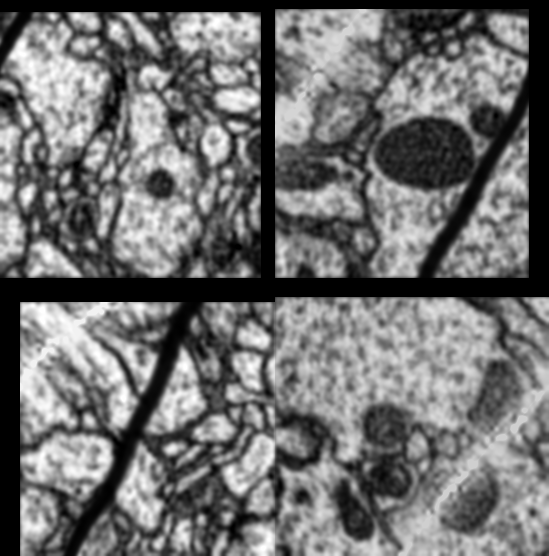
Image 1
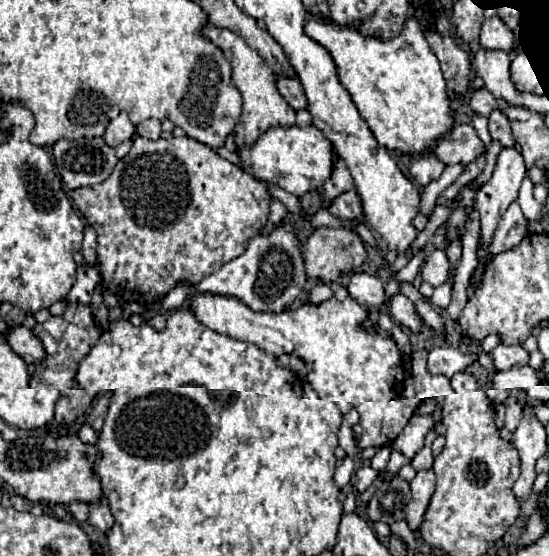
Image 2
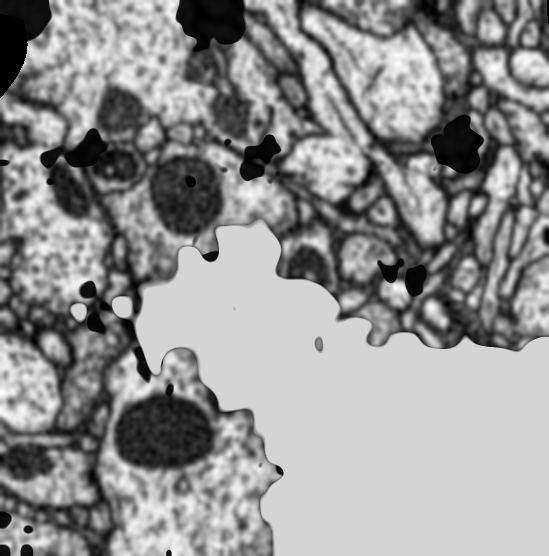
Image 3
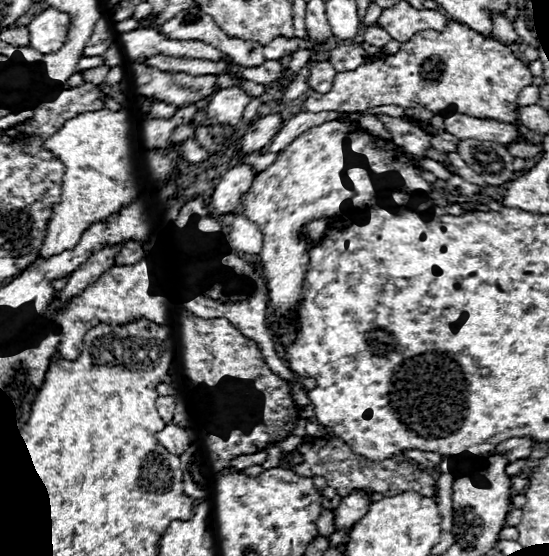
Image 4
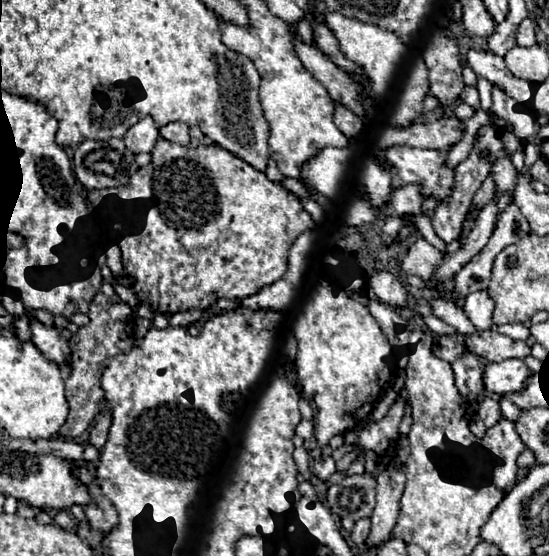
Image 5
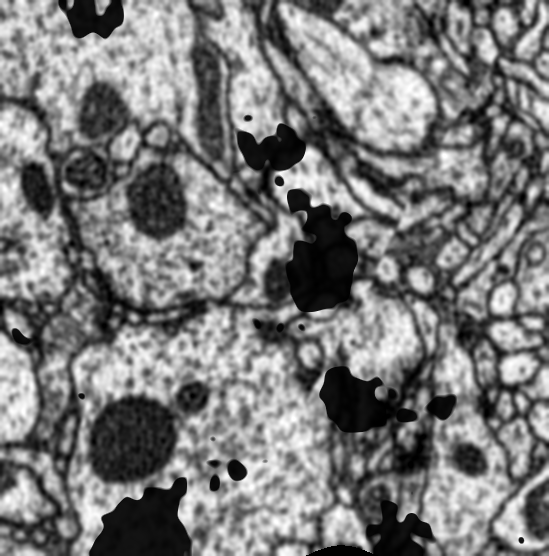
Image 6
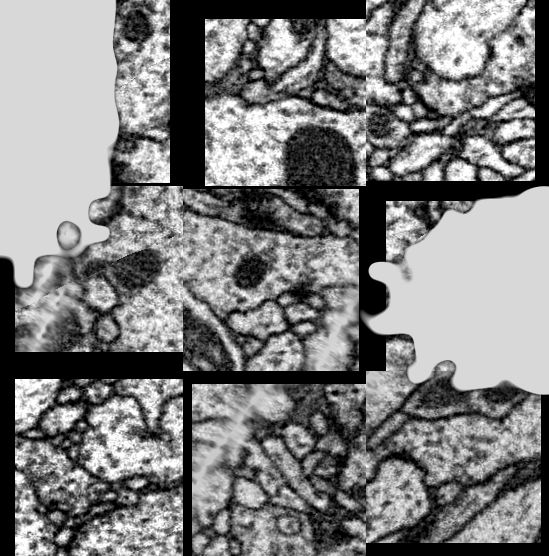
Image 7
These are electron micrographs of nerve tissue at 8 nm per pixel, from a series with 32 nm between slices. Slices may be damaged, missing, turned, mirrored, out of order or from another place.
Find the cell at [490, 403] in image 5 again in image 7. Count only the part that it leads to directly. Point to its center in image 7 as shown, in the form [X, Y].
[295, 314]

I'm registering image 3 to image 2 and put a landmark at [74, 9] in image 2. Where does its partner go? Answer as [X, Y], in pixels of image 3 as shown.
[72, 3]

